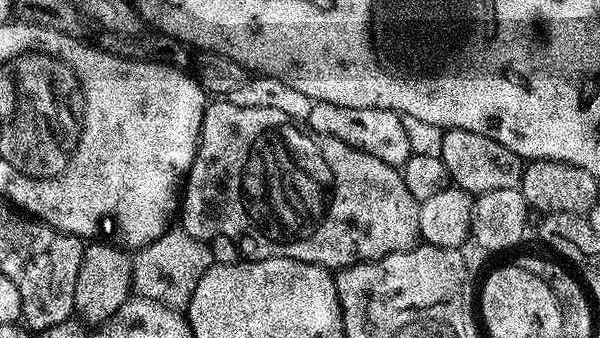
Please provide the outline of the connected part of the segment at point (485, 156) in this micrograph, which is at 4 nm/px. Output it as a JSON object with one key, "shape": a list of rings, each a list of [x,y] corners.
{"shape":[[[443,130],[439,157],[445,163],[448,178],[458,188],[472,195],[478,195],[485,191],[517,189],[523,184],[524,158],[509,151],[509,147],[501,147],[501,143],[497,143],[497,139],[477,135],[477,131]]]}

